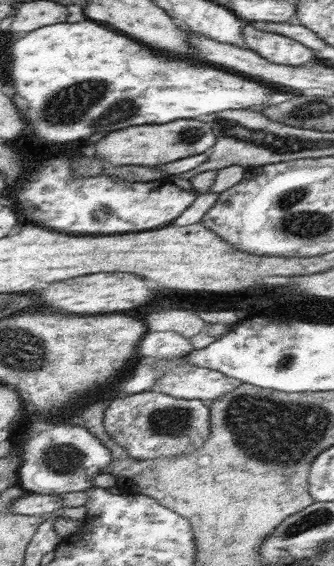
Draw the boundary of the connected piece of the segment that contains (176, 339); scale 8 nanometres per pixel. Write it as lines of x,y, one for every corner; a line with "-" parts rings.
149,331
139,343
139,356
157,358
182,358
193,350
187,337
175,331

